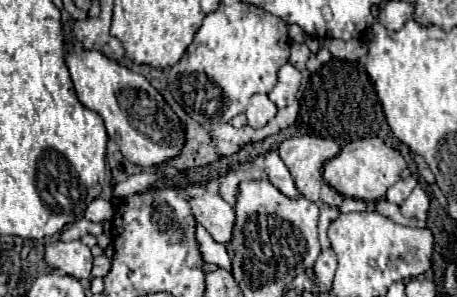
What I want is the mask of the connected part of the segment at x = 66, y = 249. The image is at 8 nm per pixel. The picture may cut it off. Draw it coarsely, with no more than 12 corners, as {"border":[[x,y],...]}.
{"border":[[50,242],[44,262],[74,278],[90,278],[90,248]]}

